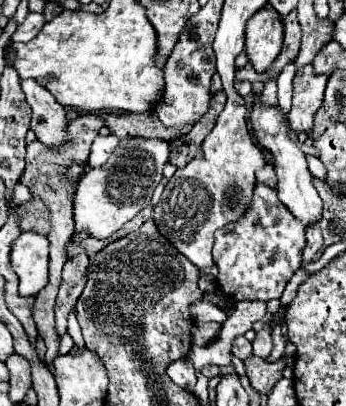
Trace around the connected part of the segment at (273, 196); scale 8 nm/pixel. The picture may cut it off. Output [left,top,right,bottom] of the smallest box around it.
[213,182,305,300]

